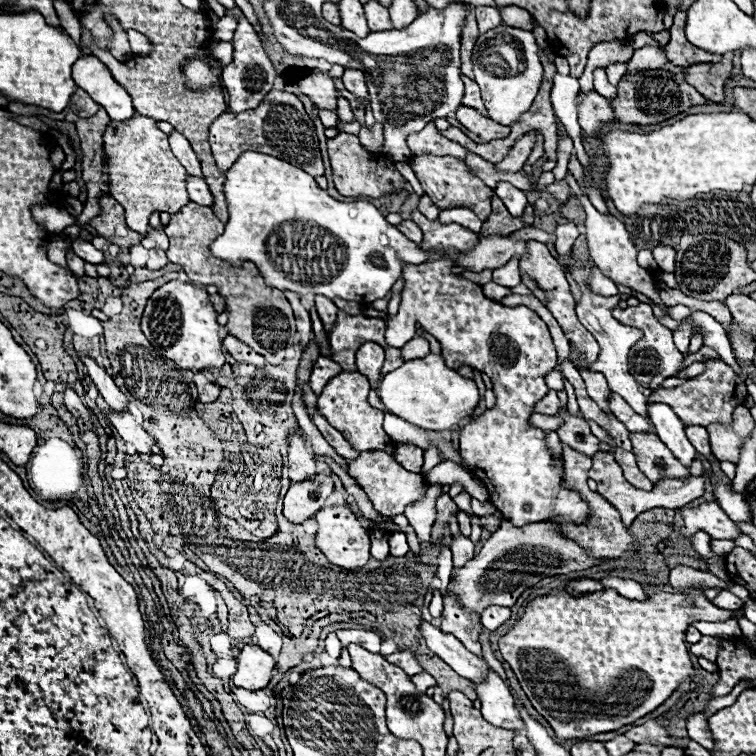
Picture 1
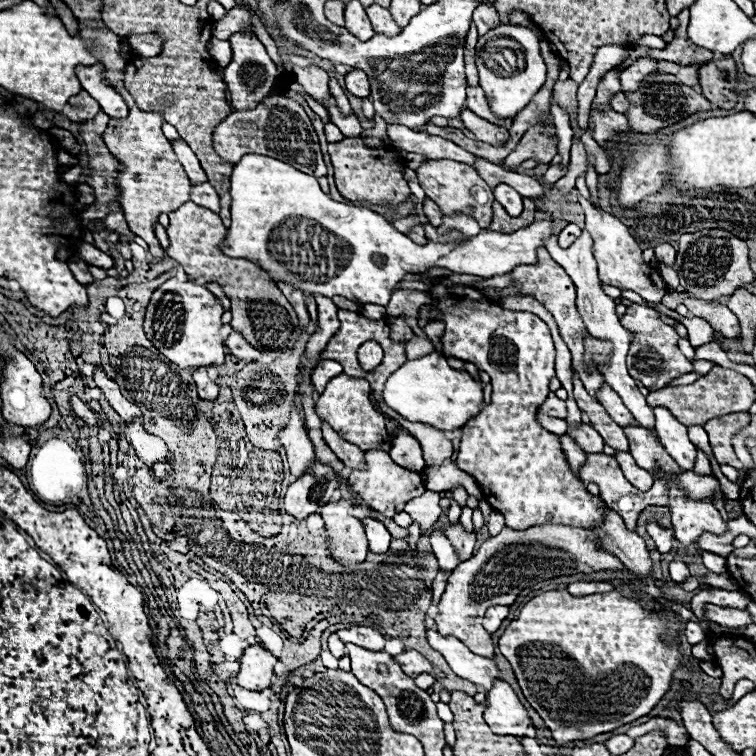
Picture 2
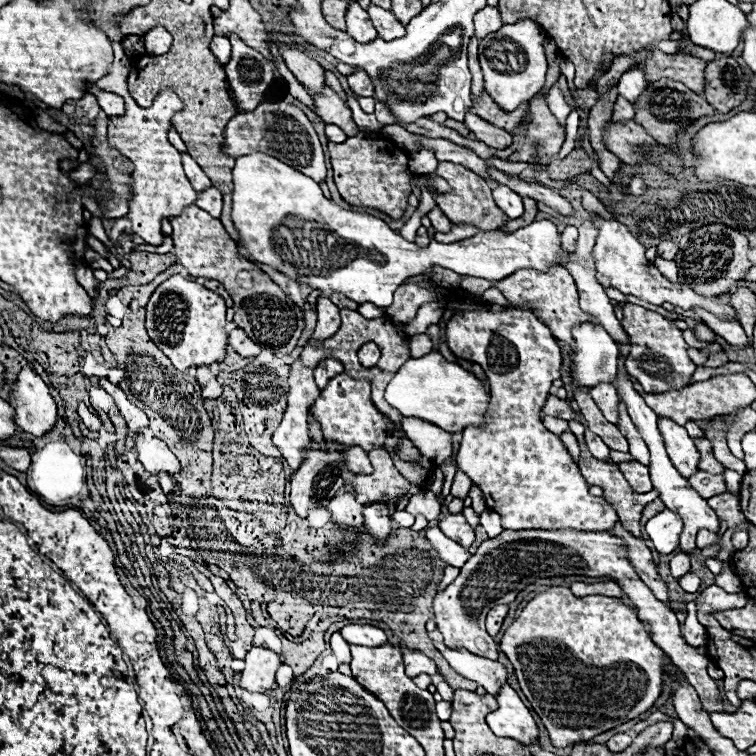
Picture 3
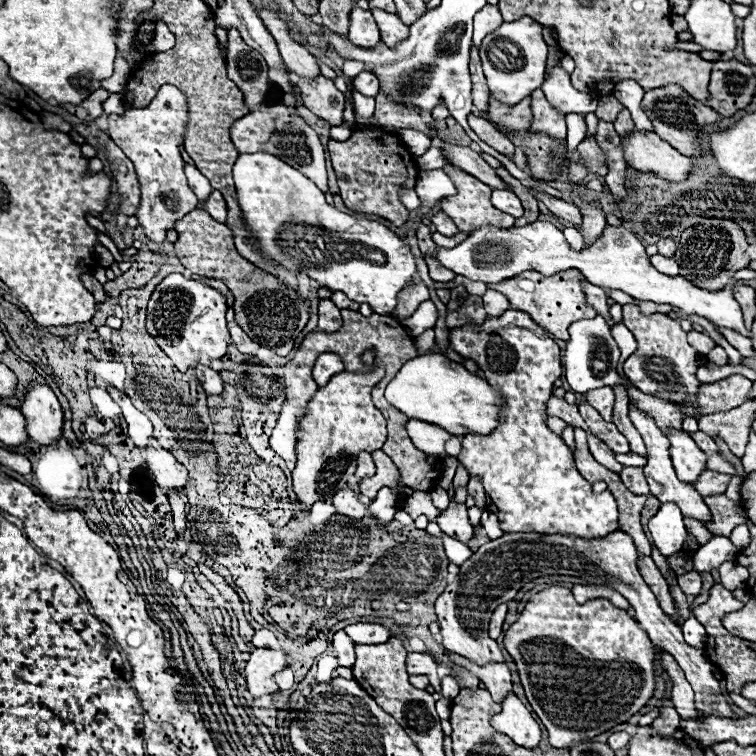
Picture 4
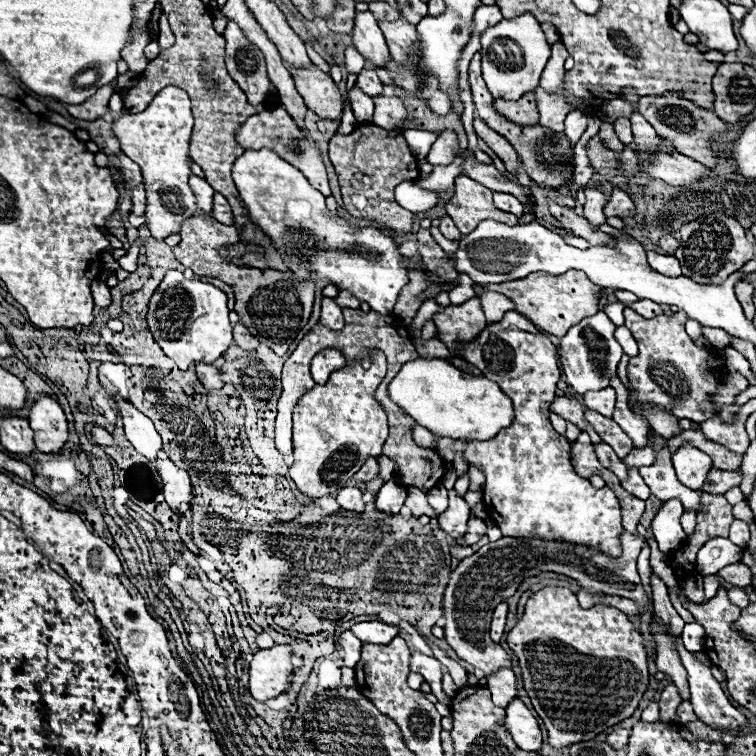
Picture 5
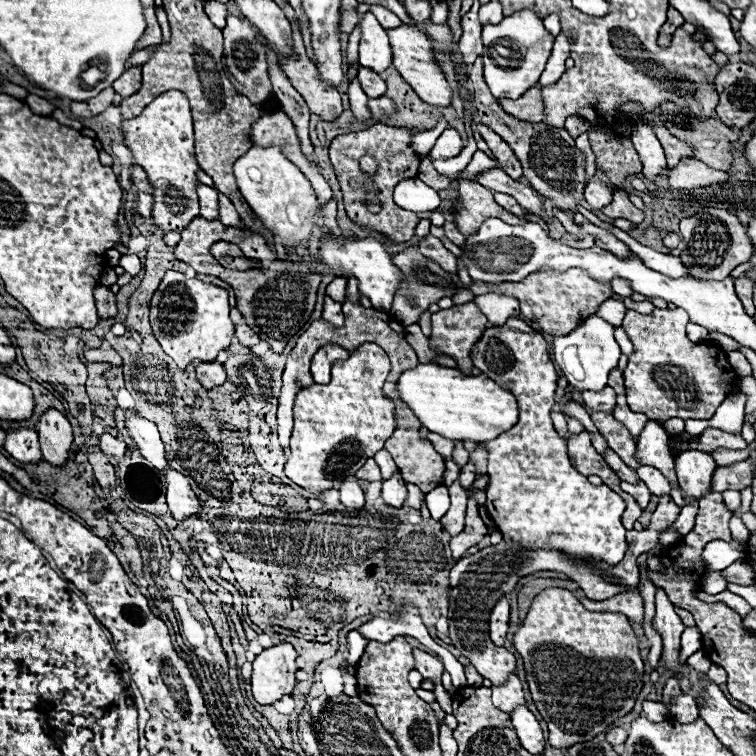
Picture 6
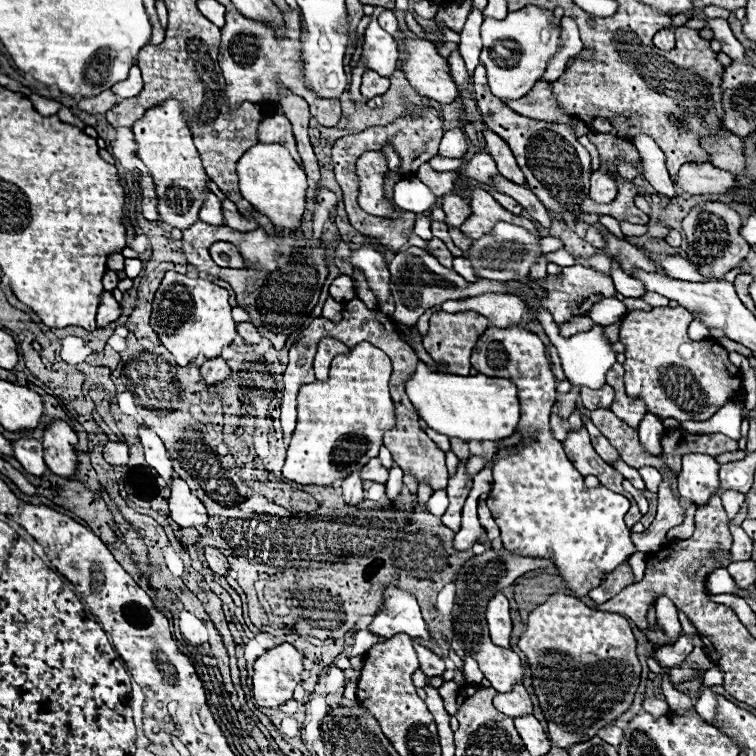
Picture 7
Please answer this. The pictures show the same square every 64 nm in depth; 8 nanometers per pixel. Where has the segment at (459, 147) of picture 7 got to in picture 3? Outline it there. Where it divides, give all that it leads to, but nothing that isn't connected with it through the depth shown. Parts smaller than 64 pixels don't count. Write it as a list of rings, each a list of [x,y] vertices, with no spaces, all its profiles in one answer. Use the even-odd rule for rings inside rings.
[[[420,150],[420,152],[412,152],[410,154],[410,160],[408,160],[408,168],[410,172],[414,174],[424,174],[424,172],[430,172],[432,168],[436,168],[438,160],[432,156],[432,152],[428,150]]]

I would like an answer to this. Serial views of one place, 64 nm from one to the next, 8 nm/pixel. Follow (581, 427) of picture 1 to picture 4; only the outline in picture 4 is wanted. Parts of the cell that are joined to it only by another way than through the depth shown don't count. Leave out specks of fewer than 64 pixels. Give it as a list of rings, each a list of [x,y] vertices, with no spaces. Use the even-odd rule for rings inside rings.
[[[588,434],[588,444],[590,444],[590,452],[592,452],[592,456],[594,456],[600,464],[604,464],[606,468],[612,468],[614,472],[620,472],[622,464],[616,462],[614,452],[612,452],[612,450],[602,442],[602,440],[598,440],[596,436]]]

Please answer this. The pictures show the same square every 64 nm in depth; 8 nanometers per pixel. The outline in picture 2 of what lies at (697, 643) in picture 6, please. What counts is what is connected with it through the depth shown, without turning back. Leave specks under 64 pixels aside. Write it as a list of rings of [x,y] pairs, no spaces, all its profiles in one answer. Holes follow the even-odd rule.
[[[686,622],[686,628],[684,628],[684,636],[686,636],[686,640],[688,640],[688,644],[700,644],[704,638],[706,638],[706,634],[704,634],[704,630],[698,626],[698,624],[694,624],[694,622]]]

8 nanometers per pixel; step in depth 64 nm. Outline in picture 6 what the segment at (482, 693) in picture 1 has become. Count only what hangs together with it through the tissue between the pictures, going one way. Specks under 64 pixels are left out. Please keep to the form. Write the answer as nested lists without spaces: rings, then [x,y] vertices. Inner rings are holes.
[[[516,706],[510,712],[510,720],[520,744],[532,754],[542,754],[546,742],[544,742],[544,734],[536,716],[526,706]]]

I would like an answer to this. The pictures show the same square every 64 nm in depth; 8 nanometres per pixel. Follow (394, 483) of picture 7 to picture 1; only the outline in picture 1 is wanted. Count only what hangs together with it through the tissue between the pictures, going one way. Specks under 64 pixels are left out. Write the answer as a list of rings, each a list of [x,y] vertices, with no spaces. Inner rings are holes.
[[[376,528],[376,532],[370,532],[370,540],[372,540],[370,554],[378,562],[384,562],[388,558],[388,536],[384,536],[384,532],[380,532],[380,528]]]

